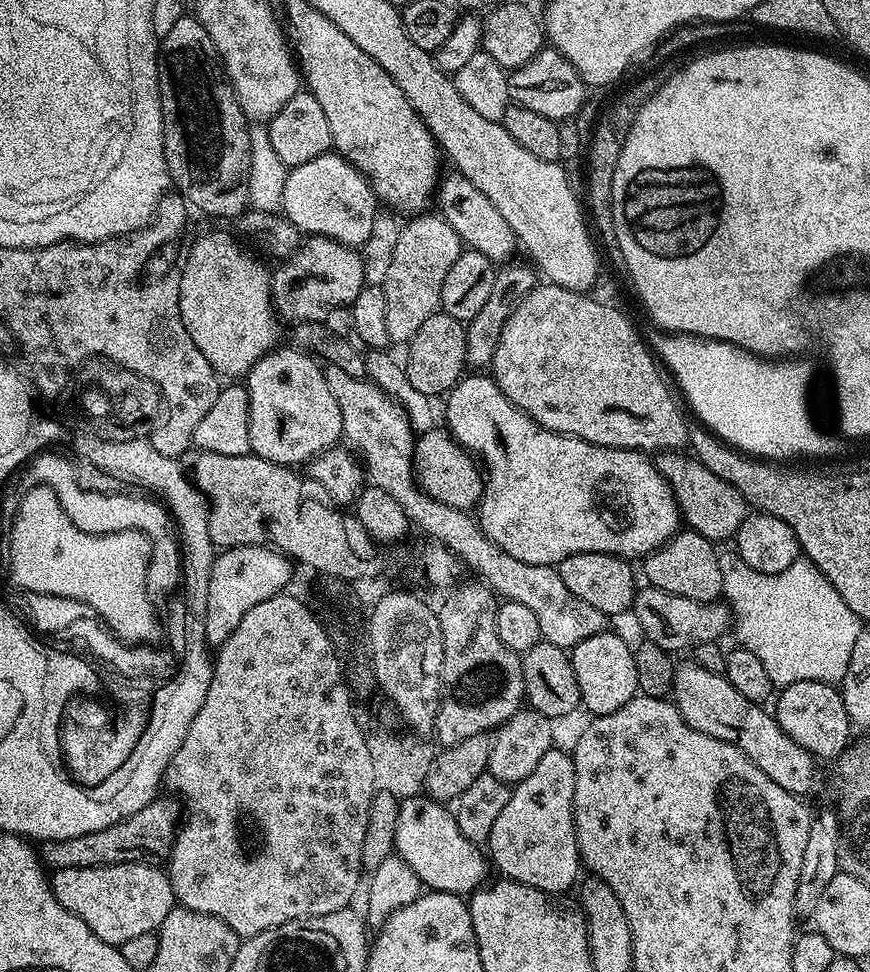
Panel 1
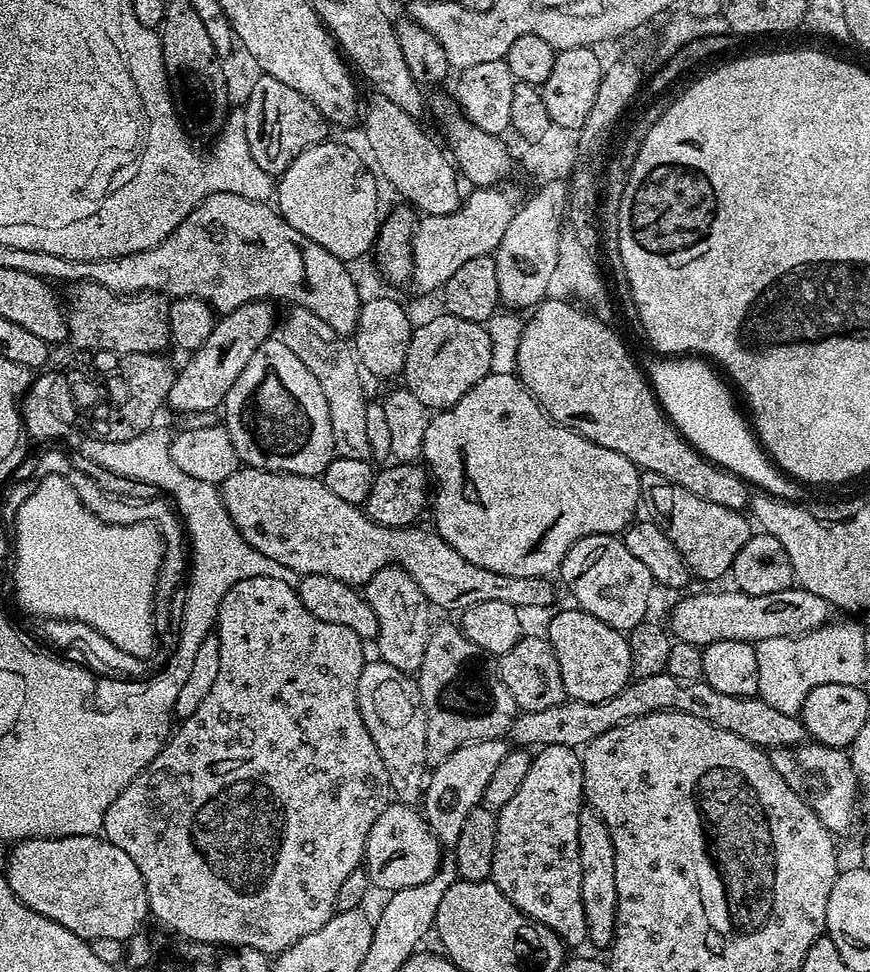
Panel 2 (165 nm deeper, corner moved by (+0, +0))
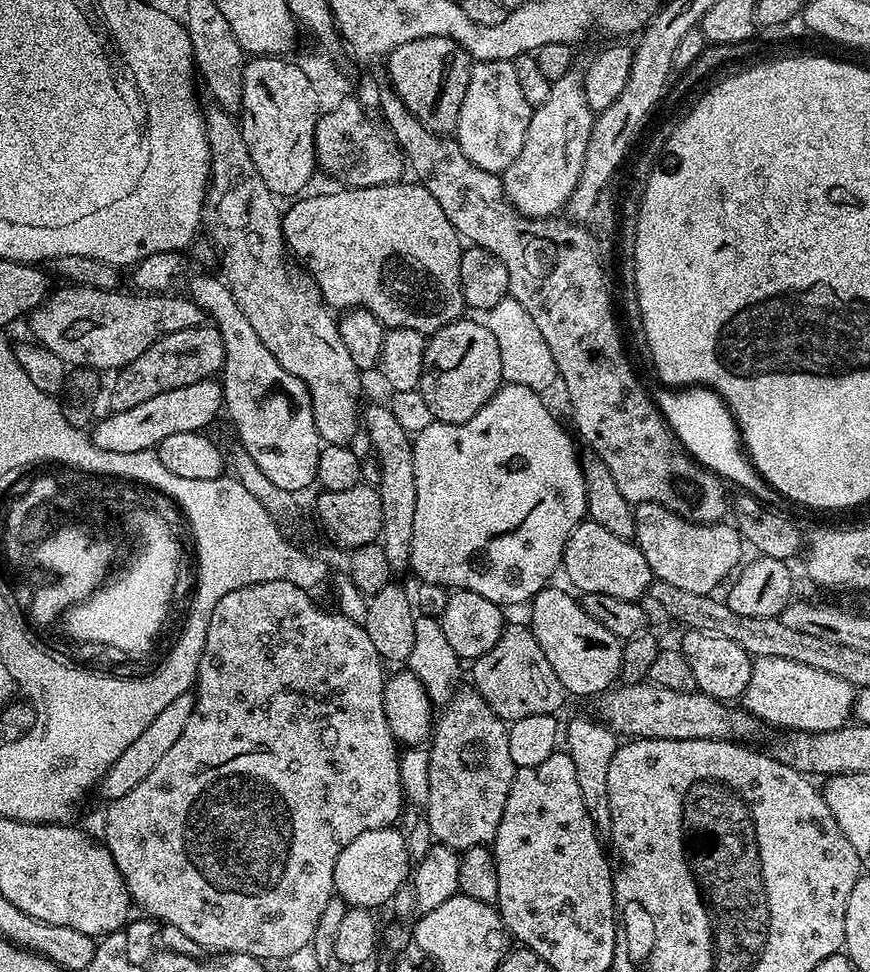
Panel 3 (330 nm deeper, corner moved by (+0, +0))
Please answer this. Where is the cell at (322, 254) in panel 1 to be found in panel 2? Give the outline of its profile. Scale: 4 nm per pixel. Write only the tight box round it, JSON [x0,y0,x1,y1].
[167,300,276,412]

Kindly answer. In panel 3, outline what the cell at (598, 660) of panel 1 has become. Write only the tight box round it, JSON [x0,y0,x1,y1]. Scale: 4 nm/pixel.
[530,586,624,698]

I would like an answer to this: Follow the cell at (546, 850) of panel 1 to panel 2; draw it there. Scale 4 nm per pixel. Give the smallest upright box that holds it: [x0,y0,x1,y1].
[490,746,588,949]

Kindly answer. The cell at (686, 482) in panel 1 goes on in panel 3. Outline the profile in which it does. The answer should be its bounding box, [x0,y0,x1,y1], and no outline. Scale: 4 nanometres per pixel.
[634,502,746,594]

